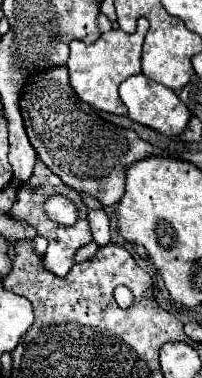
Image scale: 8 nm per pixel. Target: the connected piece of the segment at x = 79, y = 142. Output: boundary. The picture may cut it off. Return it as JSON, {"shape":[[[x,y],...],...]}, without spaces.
{"shape":[[[67,66],[49,68],[29,78],[29,84],[25,84],[19,94],[19,108],[29,142],[45,166],[57,174],[63,184],[77,192],[89,192],[103,206],[121,200],[125,192],[125,172],[133,162],[149,156],[165,156],[165,150],[141,140],[133,130],[103,120],[95,108],[81,102],[69,84]]]}

